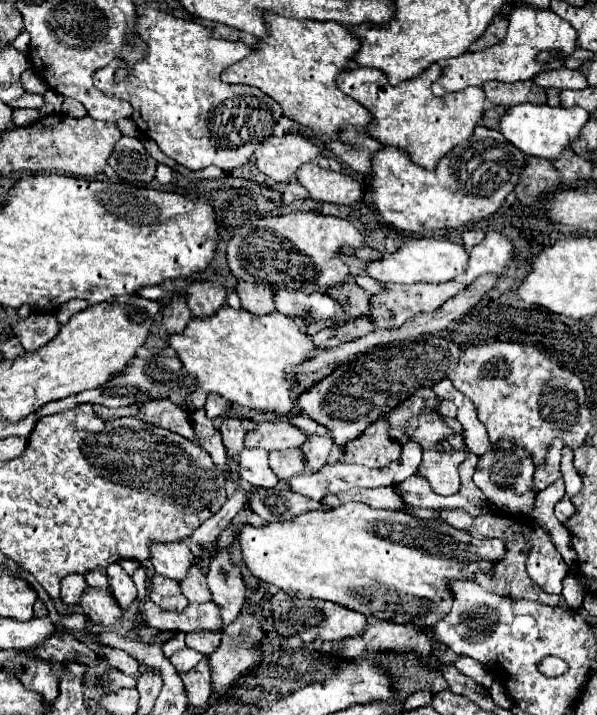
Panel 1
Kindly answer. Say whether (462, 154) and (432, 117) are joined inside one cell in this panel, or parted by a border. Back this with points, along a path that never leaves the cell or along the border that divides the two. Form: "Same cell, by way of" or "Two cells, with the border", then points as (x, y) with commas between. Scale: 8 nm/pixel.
Two cells, with the border (422, 167), (426, 170), (433, 170), (438, 160), (443, 159), (448, 152), (452, 151), (452, 148), (471, 138), (473, 136), (473, 129), (479, 125)

